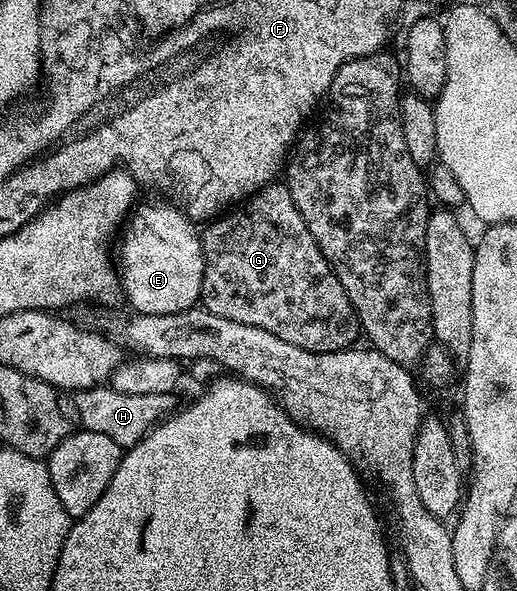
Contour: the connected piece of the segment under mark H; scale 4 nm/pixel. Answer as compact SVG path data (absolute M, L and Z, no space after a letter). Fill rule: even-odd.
M108 386L83 388L72 393L75 420L84 431L107 434L122 450L134 448L147 433L178 407L173 392L163 394L119 394ZM177 404L177 405L176 405ZM77 411L77 416L76 412ZM81 423L81 424L80 424Z

